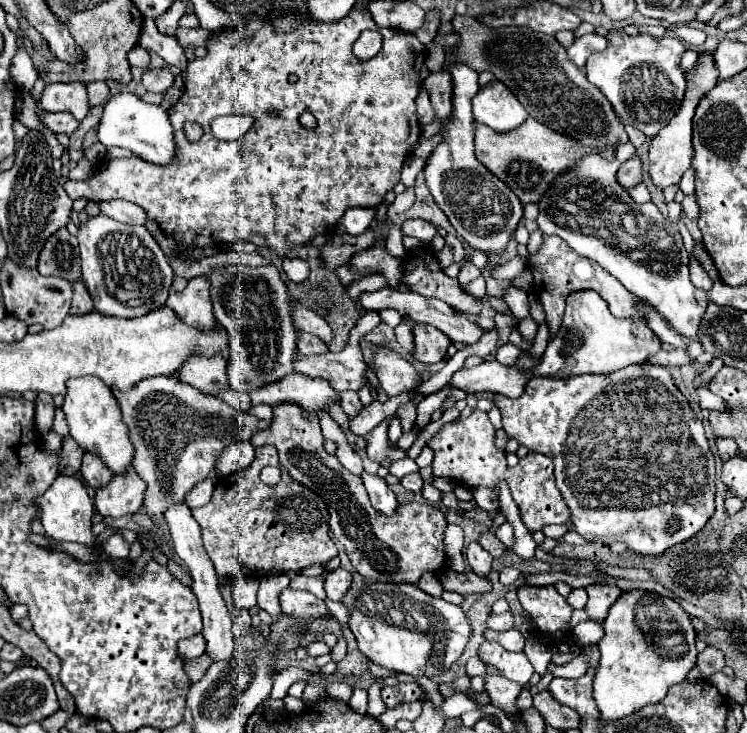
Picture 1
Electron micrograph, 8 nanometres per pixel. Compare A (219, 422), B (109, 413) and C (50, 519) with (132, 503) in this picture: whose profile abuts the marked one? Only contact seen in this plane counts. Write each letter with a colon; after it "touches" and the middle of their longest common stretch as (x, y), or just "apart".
A: touches (142, 480)
B: touches (124, 471)
C: touches (93, 505)

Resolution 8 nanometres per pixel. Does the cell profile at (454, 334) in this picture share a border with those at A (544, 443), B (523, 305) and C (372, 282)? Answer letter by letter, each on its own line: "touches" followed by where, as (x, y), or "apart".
A: apart
B: apart
C: touches (370, 291)

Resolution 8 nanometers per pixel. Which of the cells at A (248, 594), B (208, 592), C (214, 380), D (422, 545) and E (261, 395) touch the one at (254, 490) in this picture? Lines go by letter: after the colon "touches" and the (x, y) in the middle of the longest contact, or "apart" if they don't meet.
A: touches (247, 577)
B: touches (203, 544)
C: apart
D: touches (302, 484)
E: apart

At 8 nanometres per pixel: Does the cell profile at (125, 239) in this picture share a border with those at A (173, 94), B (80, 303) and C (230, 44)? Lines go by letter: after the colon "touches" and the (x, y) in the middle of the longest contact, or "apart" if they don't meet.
A: apart
B: touches (88, 292)
C: touches (156, 242)

